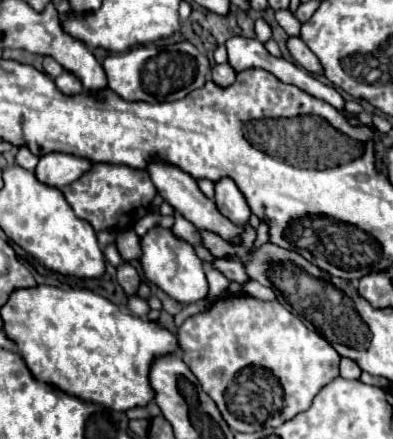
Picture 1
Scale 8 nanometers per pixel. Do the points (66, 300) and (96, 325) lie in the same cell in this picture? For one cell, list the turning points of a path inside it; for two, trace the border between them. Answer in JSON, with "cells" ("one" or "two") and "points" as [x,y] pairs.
{"cells":"one","points":[[94,319]]}

